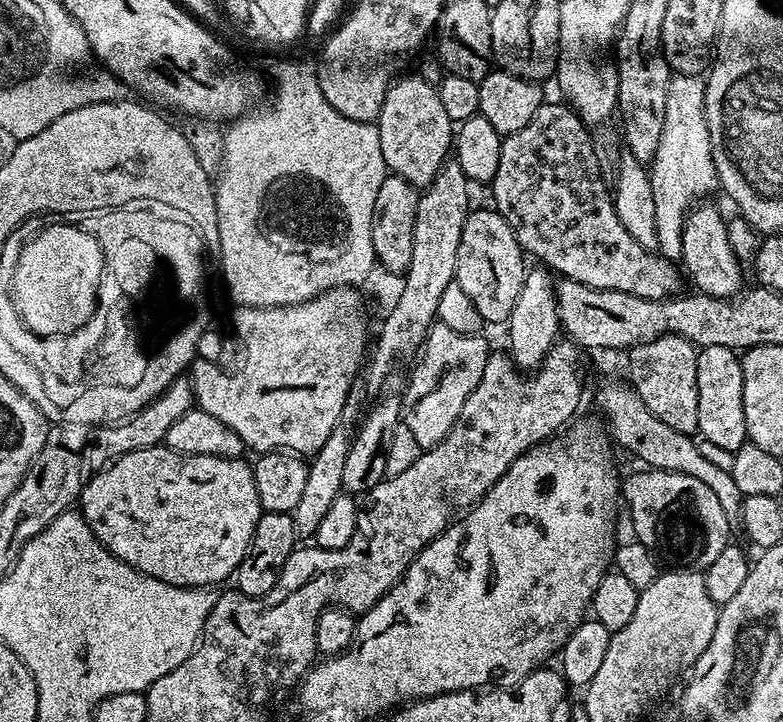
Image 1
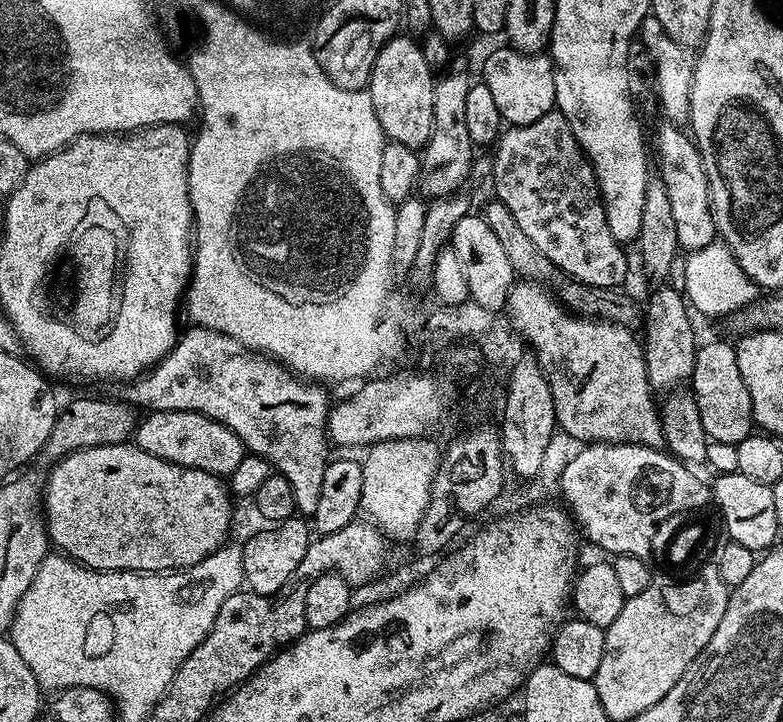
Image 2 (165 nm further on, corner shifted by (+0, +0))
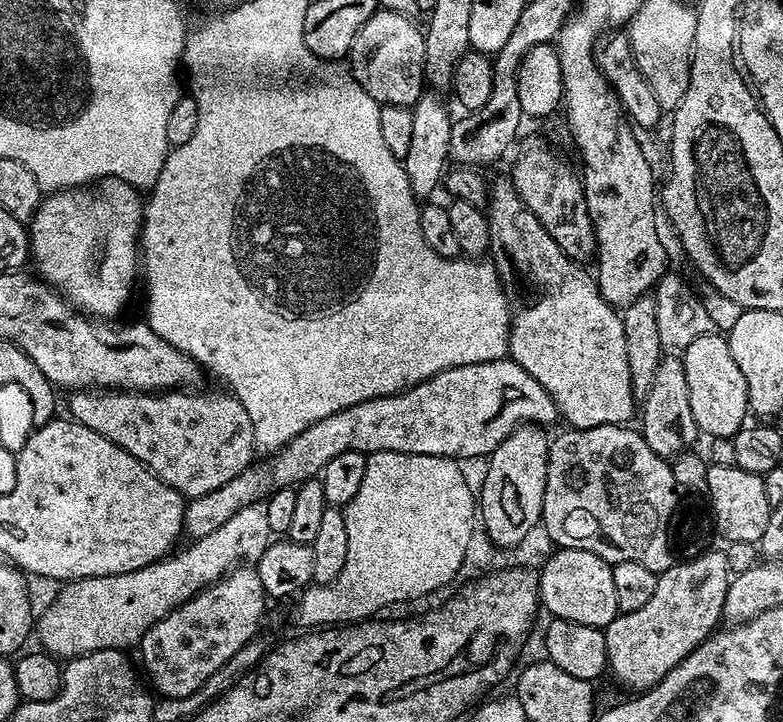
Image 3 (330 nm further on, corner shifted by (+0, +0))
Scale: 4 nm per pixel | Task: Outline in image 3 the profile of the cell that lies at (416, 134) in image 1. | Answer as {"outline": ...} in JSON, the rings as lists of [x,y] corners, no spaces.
{"outline":[[[378,10],[358,30],[352,43],[350,67],[354,78],[377,104],[411,106],[426,91],[424,78],[424,33],[410,16]]]}

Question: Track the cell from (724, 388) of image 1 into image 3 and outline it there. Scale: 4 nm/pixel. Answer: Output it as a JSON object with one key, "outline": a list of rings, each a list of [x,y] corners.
{"outline":[[[713,334],[696,338],[686,346],[682,353],[686,370],[686,386],[690,390],[690,414],[694,414],[694,422],[705,437],[733,437],[745,427],[748,407],[748,391],[746,378],[742,370],[738,370],[738,362],[730,355],[730,346],[723,335]]]}

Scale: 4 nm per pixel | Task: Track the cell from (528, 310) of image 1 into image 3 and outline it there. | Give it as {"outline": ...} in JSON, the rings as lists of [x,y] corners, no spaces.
{"outline":[[[521,426],[487,457],[484,485],[478,488],[478,516],[483,531],[493,535],[500,543],[523,545],[532,527],[541,523],[550,443],[550,436],[544,432],[547,431],[540,426]]]}

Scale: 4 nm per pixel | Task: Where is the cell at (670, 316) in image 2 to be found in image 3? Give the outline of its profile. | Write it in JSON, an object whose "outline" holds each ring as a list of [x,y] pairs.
{"outline":[[[668,354],[661,359],[660,365],[654,370],[654,382],[650,385],[650,394],[646,394],[642,402],[639,416],[639,431],[646,446],[650,446],[654,454],[675,458],[693,447],[692,443],[695,442],[696,436],[698,437],[698,429],[694,422],[694,414],[690,414],[690,390],[686,386],[684,361],[679,355]]]}

